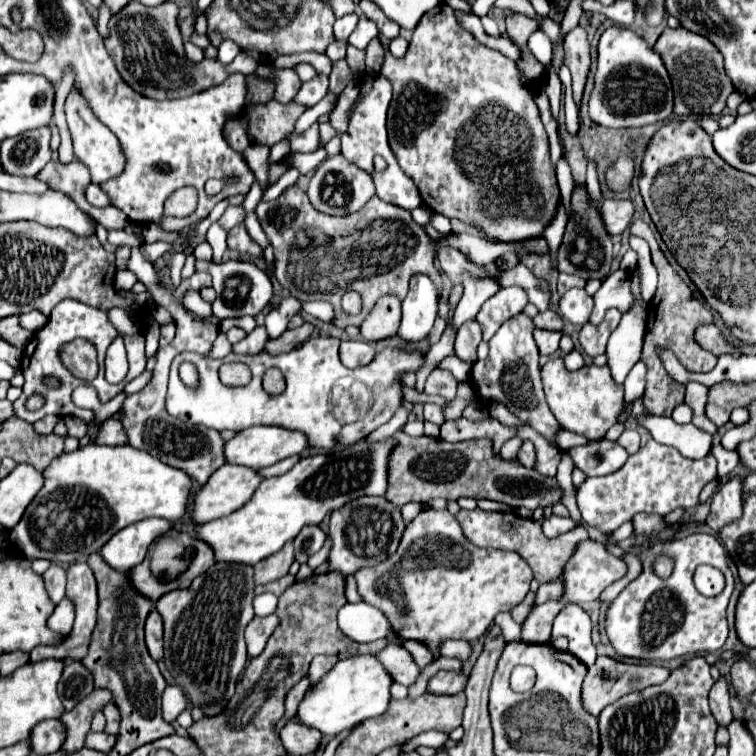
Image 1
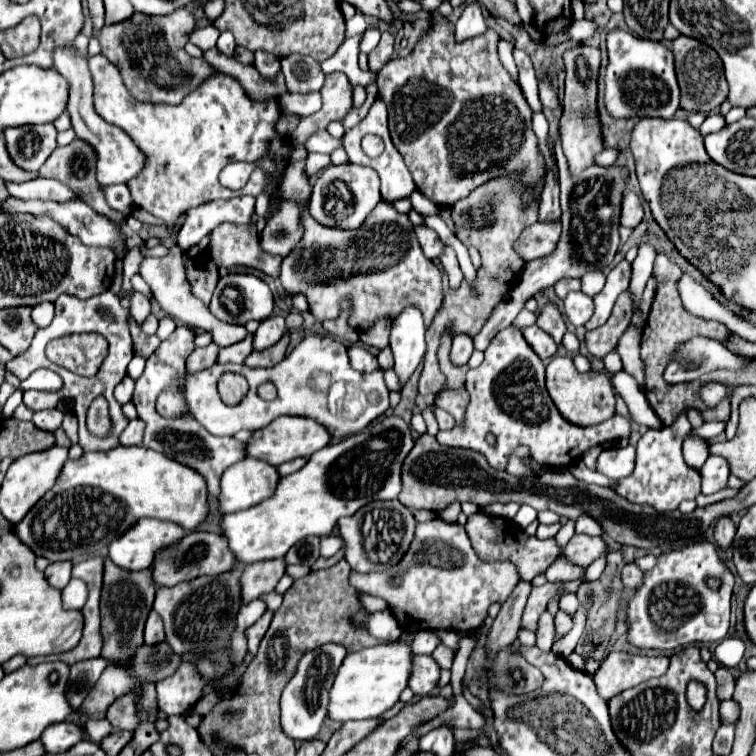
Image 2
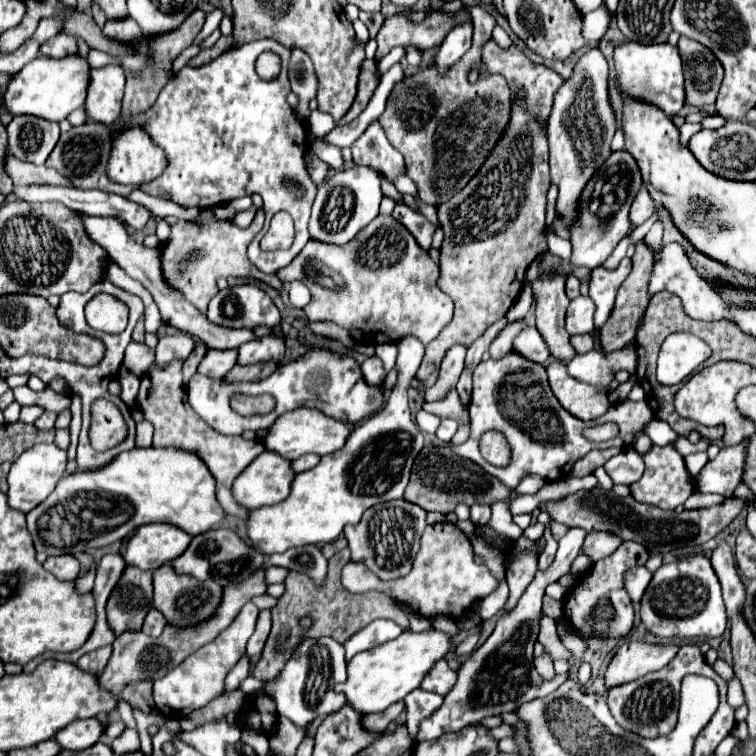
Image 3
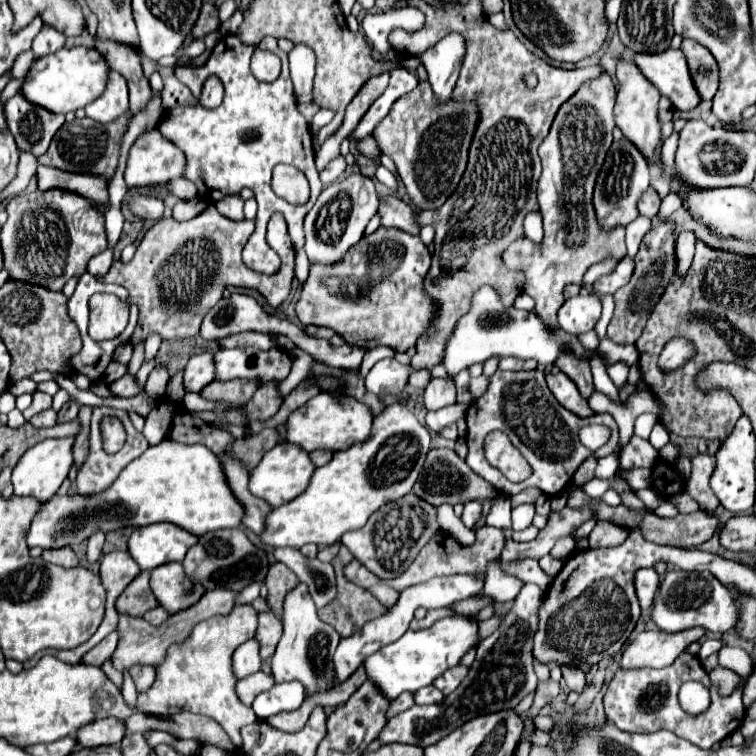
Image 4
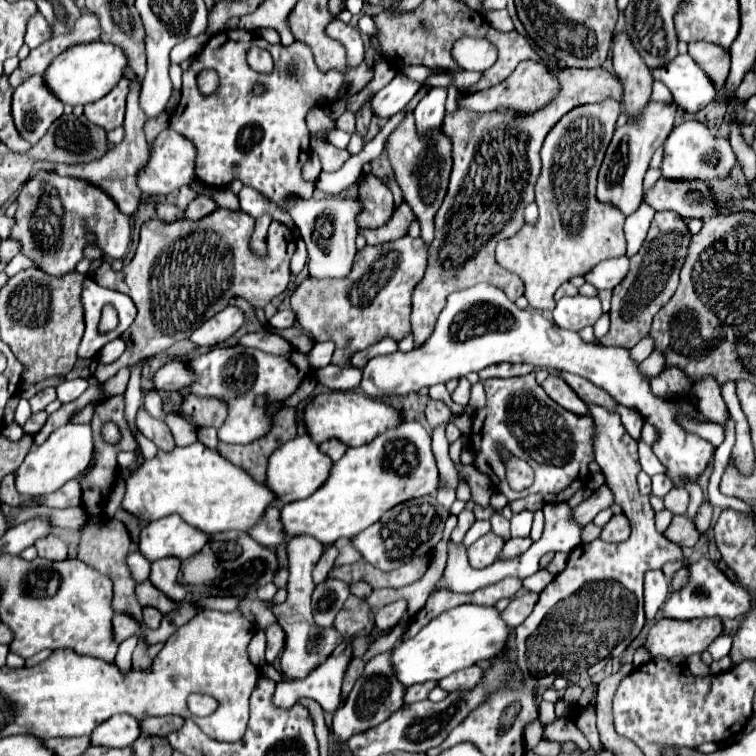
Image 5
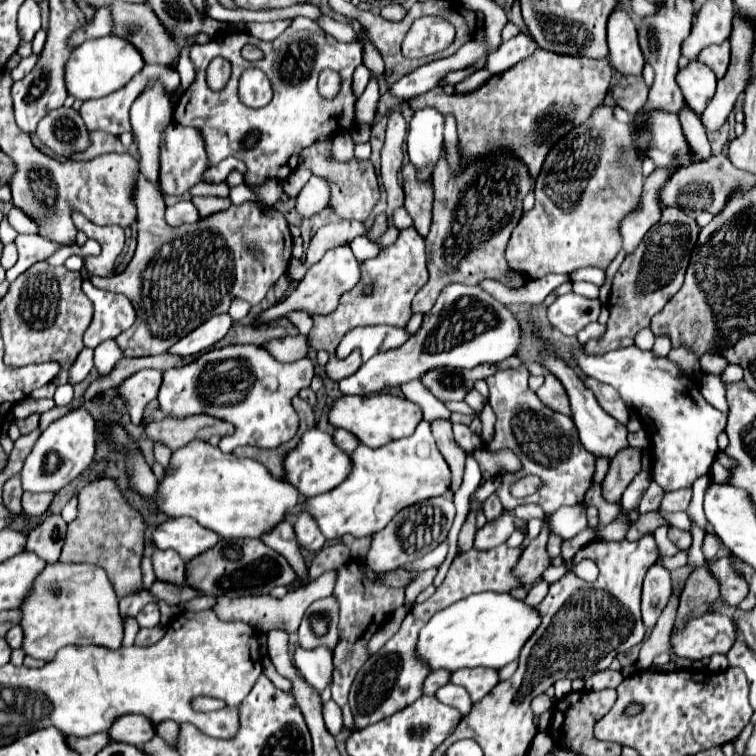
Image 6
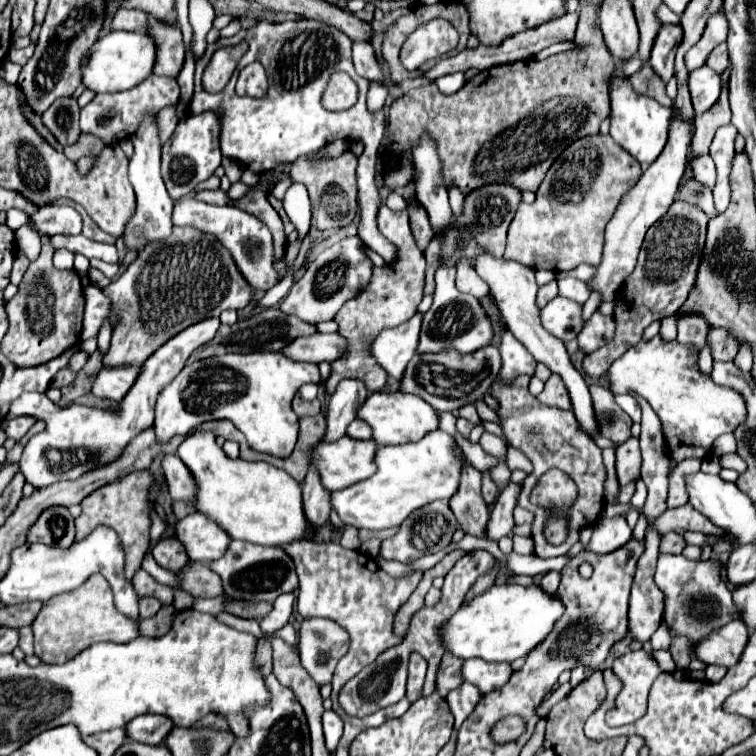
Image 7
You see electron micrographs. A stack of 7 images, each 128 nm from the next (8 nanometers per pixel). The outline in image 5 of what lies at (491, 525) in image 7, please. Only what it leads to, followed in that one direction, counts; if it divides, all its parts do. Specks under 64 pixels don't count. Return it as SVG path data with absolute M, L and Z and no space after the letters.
M488 532L468 548L468 562L472 564L472 568L486 568L500 556L502 546L504 540L500 540L500 536L496 536L494 532Z

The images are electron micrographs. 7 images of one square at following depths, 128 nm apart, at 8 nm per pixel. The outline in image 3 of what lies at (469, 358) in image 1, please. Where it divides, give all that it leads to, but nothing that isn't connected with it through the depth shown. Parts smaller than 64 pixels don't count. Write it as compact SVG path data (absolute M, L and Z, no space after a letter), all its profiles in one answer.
M454 344L444 360L442 360L442 366L440 366L440 376L438 376L438 384L432 386L424 398L426 402L434 402L434 400L440 400L452 386L456 386L458 378L460 378L460 372L464 368L464 358L466 358L466 346L462 344Z

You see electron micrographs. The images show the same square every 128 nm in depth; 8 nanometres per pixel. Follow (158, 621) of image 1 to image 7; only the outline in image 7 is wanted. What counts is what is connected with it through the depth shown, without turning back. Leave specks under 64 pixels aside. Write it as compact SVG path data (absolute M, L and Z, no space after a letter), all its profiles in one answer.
M140 598L140 618L152 618L160 608L162 604L156 598Z

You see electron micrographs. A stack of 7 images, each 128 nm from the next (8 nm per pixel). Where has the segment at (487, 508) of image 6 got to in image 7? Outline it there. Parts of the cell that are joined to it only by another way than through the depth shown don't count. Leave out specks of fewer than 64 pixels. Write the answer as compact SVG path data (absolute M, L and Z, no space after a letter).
M486 472L486 474L482 476L482 498L484 498L486 506L492 506L492 504L496 502L496 498L498 498L498 496L500 496L500 492L498 492L496 484L492 482L490 474Z

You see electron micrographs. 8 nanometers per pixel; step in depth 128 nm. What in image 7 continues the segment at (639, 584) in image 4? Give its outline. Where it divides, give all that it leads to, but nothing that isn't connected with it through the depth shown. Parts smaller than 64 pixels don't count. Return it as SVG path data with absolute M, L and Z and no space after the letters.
M648 528L646 550L638 560L638 570L632 584L630 610L628 610L630 634L640 642L650 640L650 636L660 626L664 614L664 592L654 584L658 544L660 544L660 534Z

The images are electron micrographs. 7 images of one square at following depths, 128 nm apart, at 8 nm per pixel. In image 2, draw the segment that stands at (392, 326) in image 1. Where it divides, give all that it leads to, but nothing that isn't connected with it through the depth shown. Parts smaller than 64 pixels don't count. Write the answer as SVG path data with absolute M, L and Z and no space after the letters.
M382 316L368 330L360 332L360 342L368 344L368 346L376 346L376 348L386 348L388 346L390 328L392 328L392 318L390 316Z

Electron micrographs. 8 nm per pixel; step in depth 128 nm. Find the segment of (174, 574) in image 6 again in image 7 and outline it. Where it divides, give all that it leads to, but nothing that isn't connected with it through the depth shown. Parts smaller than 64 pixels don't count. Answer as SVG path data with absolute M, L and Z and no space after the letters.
M164 538L160 540L154 548L152 548L152 556L154 560L172 572L182 570L188 564L188 556L184 552L184 546L176 540L176 538Z

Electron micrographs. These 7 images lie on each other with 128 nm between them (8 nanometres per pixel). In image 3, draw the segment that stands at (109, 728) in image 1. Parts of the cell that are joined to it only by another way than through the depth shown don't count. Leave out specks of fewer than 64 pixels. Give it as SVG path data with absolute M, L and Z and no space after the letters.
M142 680L138 684L128 684L128 688L124 688L116 700L124 700L128 702L132 708L138 708L142 712L154 712L156 704L154 704L154 696L152 696L152 680Z

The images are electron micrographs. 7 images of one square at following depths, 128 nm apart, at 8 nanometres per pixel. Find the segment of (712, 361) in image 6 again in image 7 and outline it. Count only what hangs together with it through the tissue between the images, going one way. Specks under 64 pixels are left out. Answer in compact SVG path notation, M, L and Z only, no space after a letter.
M716 328L708 332L708 346L714 360L732 360L738 350L732 350L732 346L740 346L740 342L730 336L726 330Z

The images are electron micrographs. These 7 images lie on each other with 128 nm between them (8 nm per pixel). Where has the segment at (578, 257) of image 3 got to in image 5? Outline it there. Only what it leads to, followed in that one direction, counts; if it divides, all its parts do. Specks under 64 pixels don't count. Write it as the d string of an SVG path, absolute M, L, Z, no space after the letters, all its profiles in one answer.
M650 102L644 110L644 116L636 120L636 124L626 124L614 132L614 138L606 150L600 174L598 174L598 200L604 204L616 206L624 216L630 216L638 210L642 202L642 180L648 170L650 158L656 148L666 140L674 126L676 104L656 104Z

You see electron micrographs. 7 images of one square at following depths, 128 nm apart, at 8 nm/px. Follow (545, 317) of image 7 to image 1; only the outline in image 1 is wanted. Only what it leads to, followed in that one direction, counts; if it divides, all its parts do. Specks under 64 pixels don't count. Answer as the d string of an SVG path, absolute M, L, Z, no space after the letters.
M572 288L560 298L560 314L572 324L586 324L592 314L592 296L582 288Z

